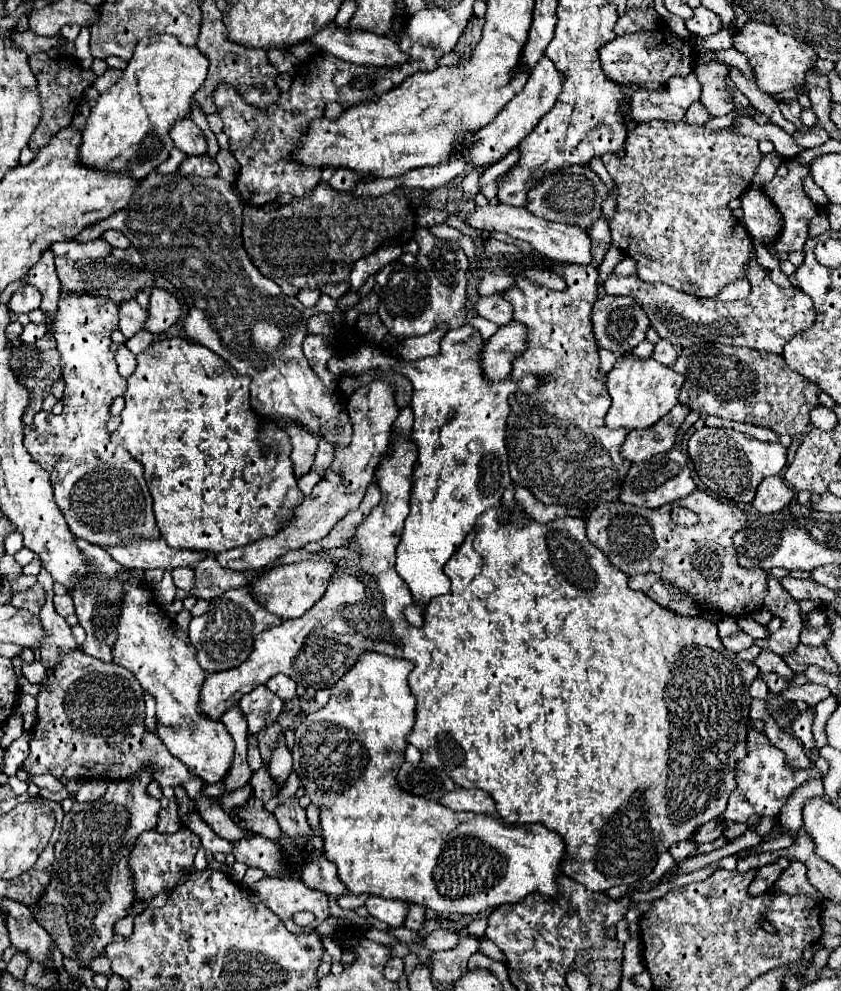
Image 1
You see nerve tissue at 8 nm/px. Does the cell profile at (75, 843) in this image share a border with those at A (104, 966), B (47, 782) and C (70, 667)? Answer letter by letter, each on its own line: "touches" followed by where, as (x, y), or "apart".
A: touches (93, 957)
B: apart
C: touches (134, 776)

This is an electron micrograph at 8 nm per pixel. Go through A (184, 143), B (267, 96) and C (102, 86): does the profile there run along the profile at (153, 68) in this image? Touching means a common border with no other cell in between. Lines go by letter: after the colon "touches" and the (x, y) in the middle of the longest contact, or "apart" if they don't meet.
A: touches (171, 129)
B: touches (207, 69)
C: touches (114, 84)

